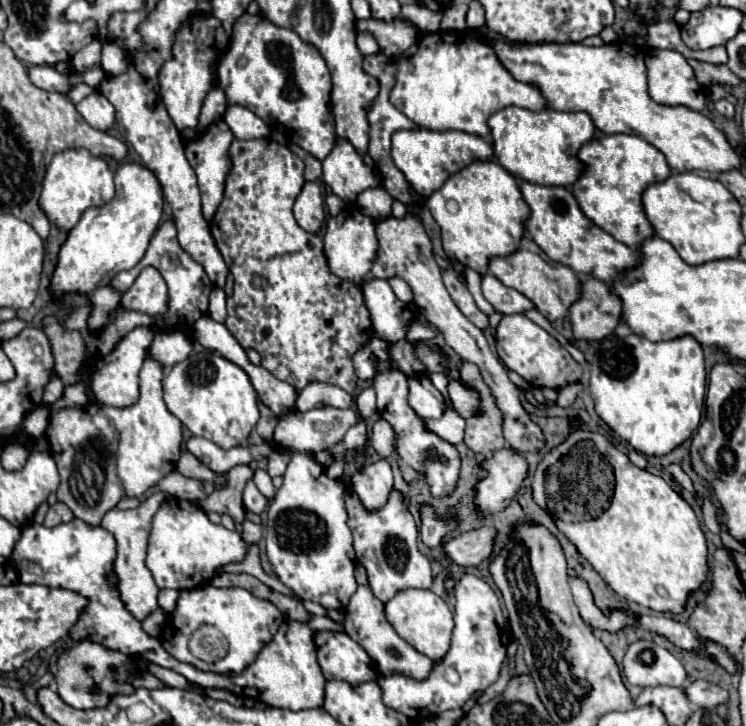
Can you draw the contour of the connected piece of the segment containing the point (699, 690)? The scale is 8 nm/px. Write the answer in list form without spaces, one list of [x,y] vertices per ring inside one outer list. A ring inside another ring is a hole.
[[[694,680],[684,686],[684,694],[688,696],[690,704],[698,708],[714,708],[718,704],[724,704],[728,700],[728,692],[716,684],[710,684],[706,680]]]

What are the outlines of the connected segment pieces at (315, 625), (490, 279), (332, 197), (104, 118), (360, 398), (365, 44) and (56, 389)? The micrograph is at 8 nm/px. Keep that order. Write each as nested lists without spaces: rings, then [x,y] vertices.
[[[310,614],[308,626],[310,626],[312,630],[324,630],[324,628],[328,628],[328,630],[342,630],[342,624],[334,622],[334,620],[330,620],[330,618],[320,618],[320,616],[316,616],[316,614]]]
[[[486,274],[482,278],[482,292],[484,298],[496,308],[500,314],[524,314],[534,308],[534,304],[514,288],[506,288],[498,278]]]
[[[333,193],[327,194],[325,198],[325,205],[330,216],[337,216],[344,208],[345,203],[342,199]]]
[[[92,92],[90,96],[86,96],[80,104],[76,104],[76,110],[92,128],[98,128],[104,132],[110,130],[116,122],[114,106],[100,92]]]
[[[364,388],[362,392],[358,392],[356,400],[354,400],[354,406],[356,406],[356,412],[360,418],[370,418],[374,412],[376,412],[376,394],[374,394],[374,388]]]
[[[364,32],[364,34],[358,34],[358,48],[360,52],[366,56],[366,54],[376,54],[380,48],[378,48],[378,42],[374,40],[372,34]]]
[[[52,376],[50,384],[48,384],[46,390],[44,390],[44,404],[56,402],[62,394],[64,394],[64,384],[62,384],[62,380],[60,380],[58,376]]]

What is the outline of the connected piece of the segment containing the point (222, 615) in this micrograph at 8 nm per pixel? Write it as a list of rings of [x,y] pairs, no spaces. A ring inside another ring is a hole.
[[[206,584],[192,590],[180,590],[180,600],[176,602],[176,608],[166,618],[164,632],[160,634],[160,642],[166,648],[166,652],[172,654],[176,660],[188,662],[198,670],[216,672],[216,674],[240,674],[256,660],[262,646],[268,640],[272,640],[282,620],[284,614],[272,602],[264,598],[256,598],[244,588],[216,588],[212,584]],[[204,624],[218,628],[228,640],[228,654],[214,664],[208,664],[192,656],[192,652],[188,650],[190,636],[194,634],[196,628]]]

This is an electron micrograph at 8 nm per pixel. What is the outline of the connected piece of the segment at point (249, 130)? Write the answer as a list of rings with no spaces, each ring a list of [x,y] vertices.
[[[228,106],[224,122],[230,126],[232,134],[238,140],[254,140],[270,136],[270,126],[264,124],[264,120],[260,120],[254,112],[250,112],[244,106]]]

